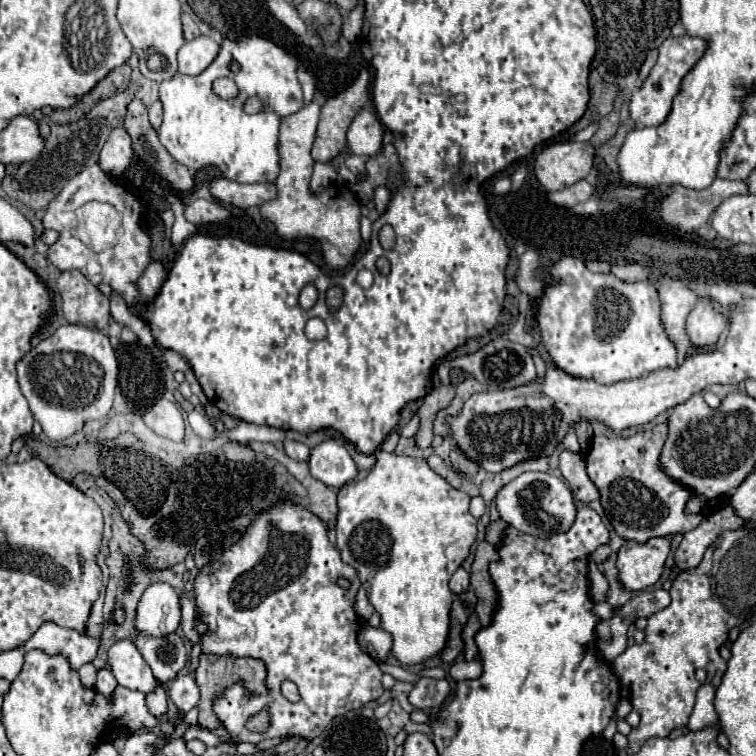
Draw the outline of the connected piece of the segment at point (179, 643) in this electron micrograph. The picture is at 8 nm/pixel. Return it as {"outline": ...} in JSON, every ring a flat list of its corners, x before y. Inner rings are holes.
{"outline":[[136,634,134,644,142,658,148,662,152,668,154,676,166,684,178,676,178,672,186,666,188,662,188,648,186,642,180,634,166,634,166,636,144,636],[138,638,146,638,138,644]]}

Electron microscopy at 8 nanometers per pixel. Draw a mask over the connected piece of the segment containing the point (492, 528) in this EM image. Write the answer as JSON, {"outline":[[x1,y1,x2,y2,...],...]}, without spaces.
{"outline":[[504,520,492,522,492,524,488,526,488,532,486,532,486,538,488,538,488,542,502,546,502,538,504,538,504,530,506,530,506,528,508,528,508,524,506,524]]}

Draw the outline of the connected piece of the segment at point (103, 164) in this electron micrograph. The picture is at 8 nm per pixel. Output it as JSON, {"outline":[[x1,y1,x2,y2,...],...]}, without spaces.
{"outline":[[114,128,104,148,100,150,100,168,110,176,120,176,132,162,132,142,124,128]]}

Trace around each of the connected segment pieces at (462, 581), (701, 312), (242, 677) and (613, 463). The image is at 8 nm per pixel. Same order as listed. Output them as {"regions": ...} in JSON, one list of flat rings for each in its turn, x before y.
{"regions":[[[458,568,450,578,450,590,460,594,460,592,466,592,468,586,470,586,470,574,464,568]],[[702,297,698,299,686,320,686,332,694,346,714,346,724,326,726,326,724,316,716,312,712,304]],[[200,654,200,664,194,672,194,680,200,688,200,702,198,702,198,724,204,728,218,728,220,720,216,718,212,710,212,700,224,686,230,686,232,682,244,682,244,686,254,694,266,694,266,664,258,658,234,658,234,656,216,656,216,654]],[[658,424,628,438,594,436,592,440,592,448,586,456,586,470,600,492,600,504,612,528,624,540,646,544,650,538,686,534,694,530,704,518,702,512,686,512,686,504,692,500,694,490,670,478,660,464,666,438,668,424]]]}

